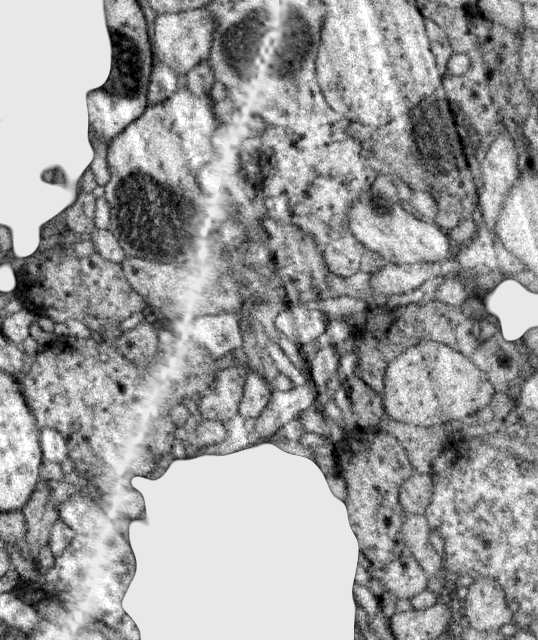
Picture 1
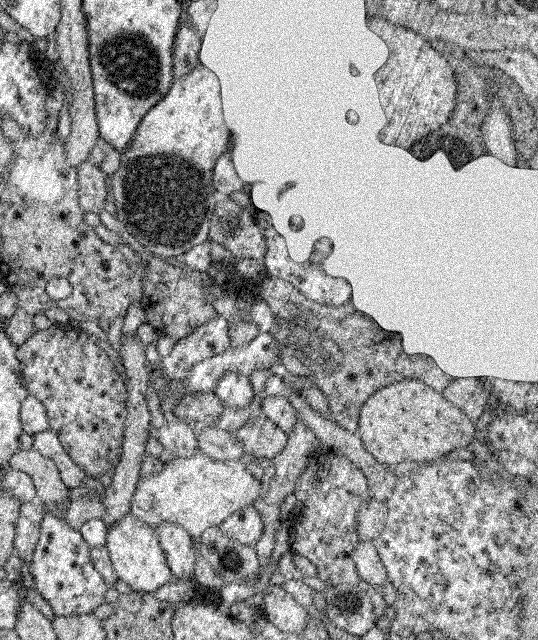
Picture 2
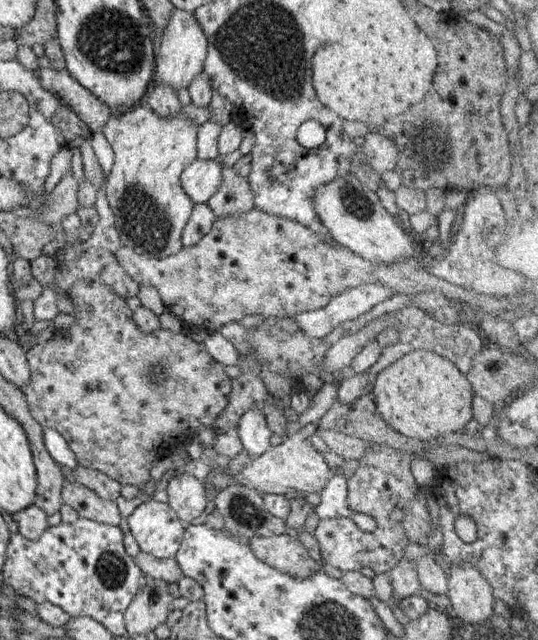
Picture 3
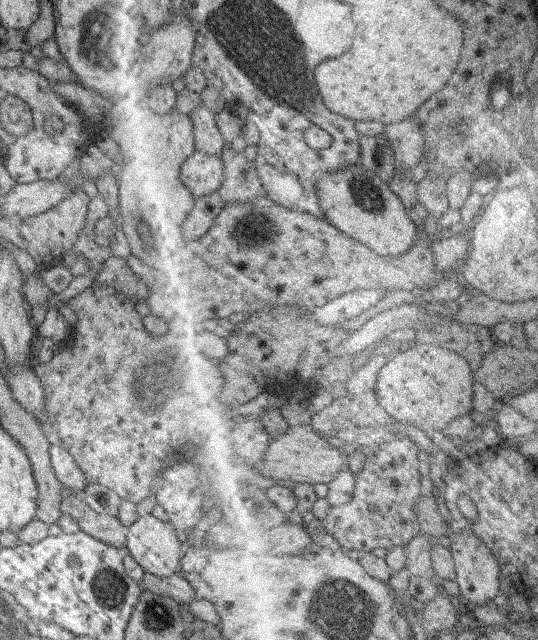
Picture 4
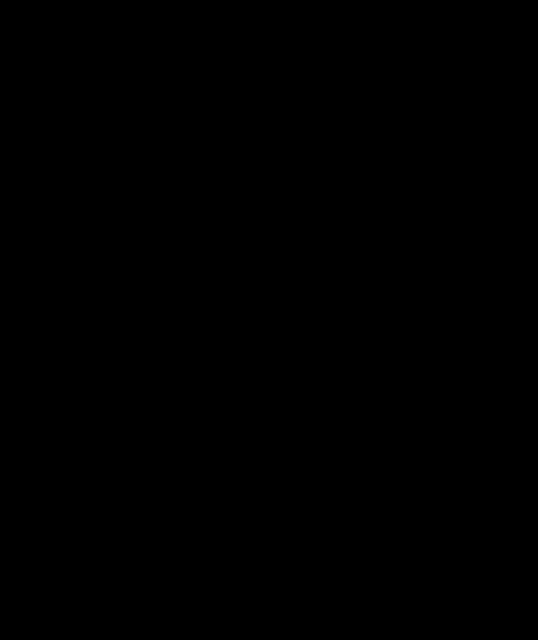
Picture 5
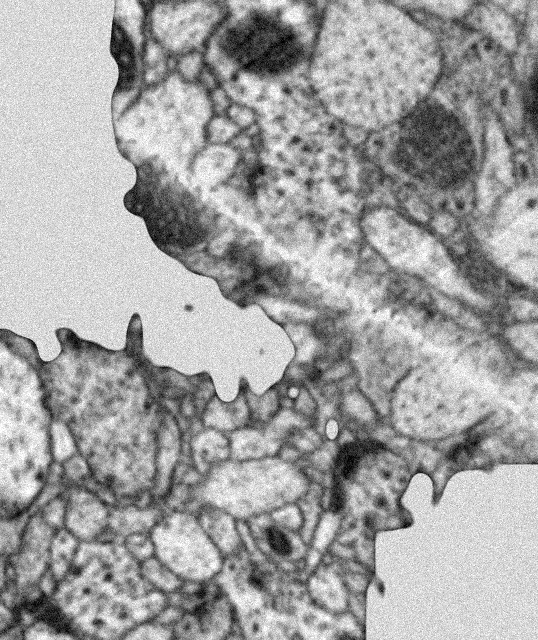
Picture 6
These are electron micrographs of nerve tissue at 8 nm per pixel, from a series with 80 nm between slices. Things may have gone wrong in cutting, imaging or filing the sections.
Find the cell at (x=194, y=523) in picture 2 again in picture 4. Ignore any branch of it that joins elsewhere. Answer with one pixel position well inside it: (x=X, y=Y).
(x=303, y=456)

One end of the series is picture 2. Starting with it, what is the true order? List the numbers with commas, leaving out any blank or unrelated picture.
2, 6, 1, 3, 4

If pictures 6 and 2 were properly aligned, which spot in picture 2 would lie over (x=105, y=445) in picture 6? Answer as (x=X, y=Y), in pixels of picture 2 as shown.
(x=75, y=429)

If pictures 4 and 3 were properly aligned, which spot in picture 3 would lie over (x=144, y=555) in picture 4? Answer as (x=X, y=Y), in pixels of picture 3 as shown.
(x=144, y=535)

